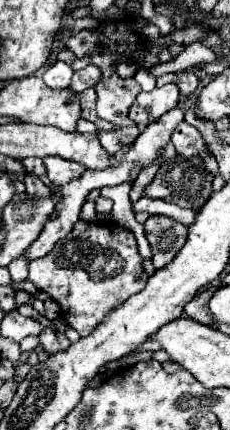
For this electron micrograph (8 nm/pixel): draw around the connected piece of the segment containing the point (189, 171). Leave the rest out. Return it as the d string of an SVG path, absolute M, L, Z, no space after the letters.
M173 157L165 161L151 183L143 187L143 197L163 199L185 209L201 209L209 199L213 175L205 171L199 157Z

